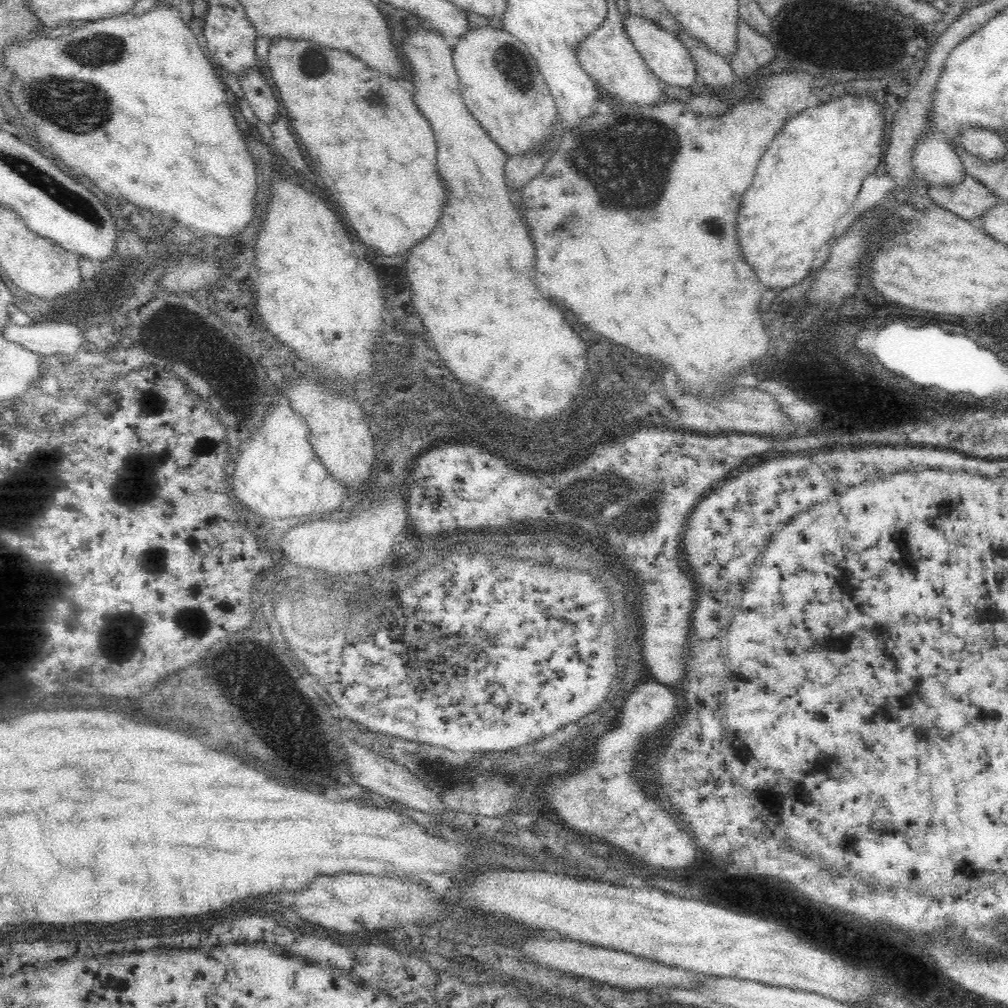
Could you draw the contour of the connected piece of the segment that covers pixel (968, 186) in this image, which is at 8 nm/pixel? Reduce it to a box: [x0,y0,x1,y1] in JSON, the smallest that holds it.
[928,177,1003,224]

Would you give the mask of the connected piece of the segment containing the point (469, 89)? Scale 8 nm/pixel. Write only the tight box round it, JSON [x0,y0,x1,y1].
[454,26,562,162]

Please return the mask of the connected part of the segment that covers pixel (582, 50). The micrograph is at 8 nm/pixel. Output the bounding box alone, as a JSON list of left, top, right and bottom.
[577,8,668,106]

